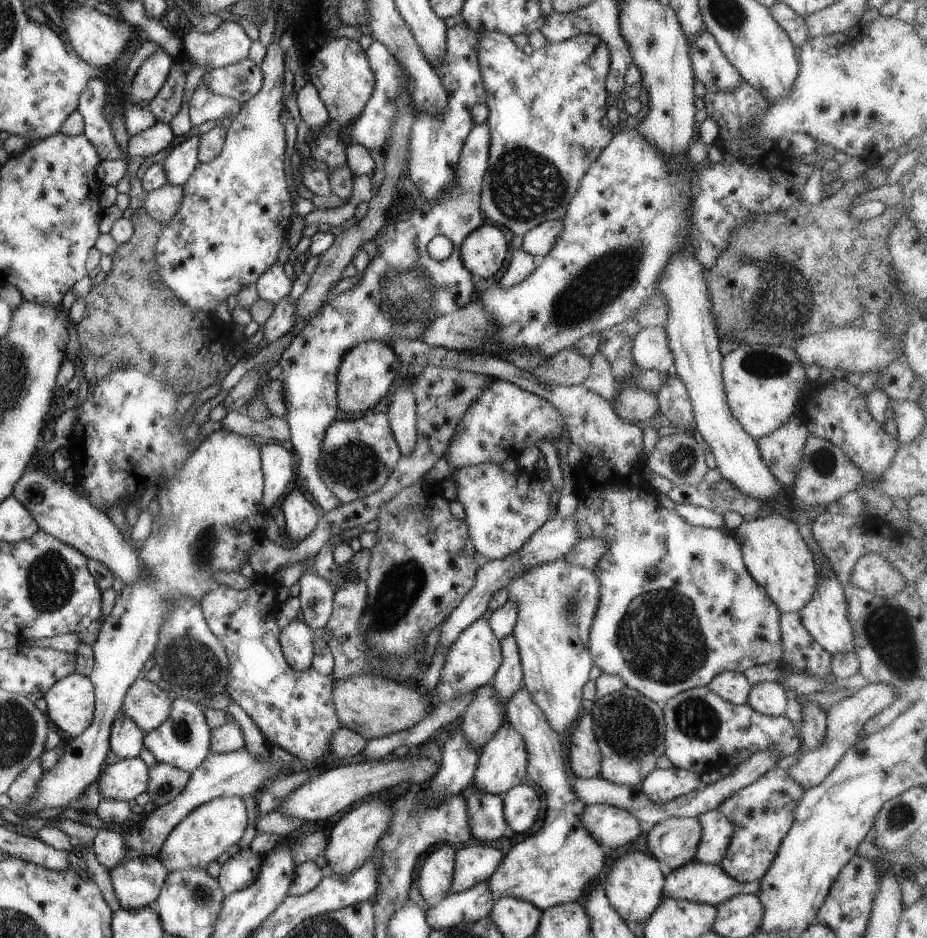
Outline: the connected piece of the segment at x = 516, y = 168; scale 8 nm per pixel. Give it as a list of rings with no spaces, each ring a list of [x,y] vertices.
[[[498,30],[484,32],[481,36],[480,48],[478,48],[478,64],[480,64],[482,78],[484,78],[486,92],[488,92],[486,106],[490,110],[490,114],[488,115],[487,122],[490,126],[492,138],[489,147],[488,168],[486,168],[487,172],[484,174],[482,187],[480,188],[481,212],[483,213],[483,217],[488,218],[494,225],[501,224],[510,229],[514,234],[524,236],[528,230],[532,230],[532,228],[535,228],[538,224],[542,224],[542,222],[562,219],[562,216],[566,214],[566,208],[568,208],[572,196],[574,196],[576,190],[578,190],[582,176],[590,170],[590,166],[592,166],[594,160],[600,156],[600,152],[602,152],[602,150],[610,144],[610,140],[614,138],[614,132],[608,128],[604,128],[600,122],[604,116],[607,116],[607,111],[610,108],[608,106],[609,93],[605,88],[606,76],[608,76],[608,70],[610,69],[610,50],[608,50],[608,46],[606,46],[598,36],[580,34],[560,43],[547,42],[546,46],[534,50],[534,52],[528,56],[523,50],[516,47],[511,37],[508,37],[502,32],[498,32]]]

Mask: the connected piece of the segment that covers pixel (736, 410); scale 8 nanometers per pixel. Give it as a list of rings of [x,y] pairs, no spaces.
[[[742,342],[736,350],[724,356],[722,371],[732,415],[742,424],[746,433],[756,440],[792,418],[795,407],[801,403],[800,394],[810,385],[806,366],[793,349],[784,346]]]

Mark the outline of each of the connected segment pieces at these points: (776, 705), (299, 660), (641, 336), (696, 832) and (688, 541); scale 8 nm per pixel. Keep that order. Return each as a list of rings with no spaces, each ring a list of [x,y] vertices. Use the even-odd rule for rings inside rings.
[[[765,681],[751,689],[747,704],[761,714],[781,716],[787,710],[786,690],[777,681]]]
[[[300,618],[292,620],[281,630],[279,642],[288,666],[294,672],[304,672],[311,668],[314,657],[314,640],[312,628]]]
[[[662,326],[642,328],[632,346],[632,359],[640,370],[669,372],[674,368],[668,336]]]
[[[698,816],[671,817],[658,822],[648,834],[648,848],[665,872],[695,861],[702,838]]]
[[[450,350],[450,368],[502,379],[548,400],[561,412],[572,444],[582,450],[582,460],[572,468],[578,494],[578,508],[573,516],[580,538],[602,538],[608,542],[606,554],[594,569],[602,588],[590,628],[590,655],[602,673],[616,674],[624,680],[625,686],[638,690],[654,702],[666,703],[678,692],[707,686],[719,673],[744,673],[758,664],[781,661],[784,654],[780,629],[782,613],[750,575],[740,542],[726,527],[692,526],[675,509],[661,505],[660,496],[643,480],[643,430],[636,423],[622,421],[612,403],[584,385],[542,386],[538,378],[520,372],[512,362],[500,358]]]

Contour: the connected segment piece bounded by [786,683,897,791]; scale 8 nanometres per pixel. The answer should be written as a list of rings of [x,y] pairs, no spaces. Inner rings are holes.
[[[870,683],[868,686],[860,688],[850,698],[844,698],[834,704],[827,712],[826,736],[824,736],[822,744],[818,748],[807,749],[804,747],[801,757],[786,770],[790,780],[796,780],[798,786],[802,786],[805,791],[818,786],[834,770],[836,764],[840,762],[840,758],[860,740],[860,731],[865,723],[887,707],[891,708],[896,699],[896,688],[892,688],[888,684]]]

